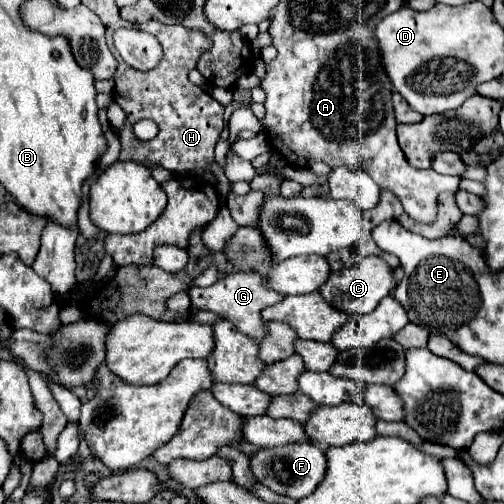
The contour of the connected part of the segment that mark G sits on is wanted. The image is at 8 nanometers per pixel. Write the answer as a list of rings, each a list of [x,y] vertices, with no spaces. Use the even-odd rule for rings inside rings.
[[[234,272],[234,274],[228,274],[220,280],[216,280],[208,288],[192,286],[190,288],[190,300],[192,300],[192,306],[196,306],[198,310],[216,312],[222,318],[230,320],[240,332],[252,336],[254,340],[262,340],[268,334],[268,328],[266,328],[260,312],[264,308],[274,306],[280,300],[284,300],[284,294],[268,288],[268,280],[264,280],[264,276],[260,276],[260,272]]]

